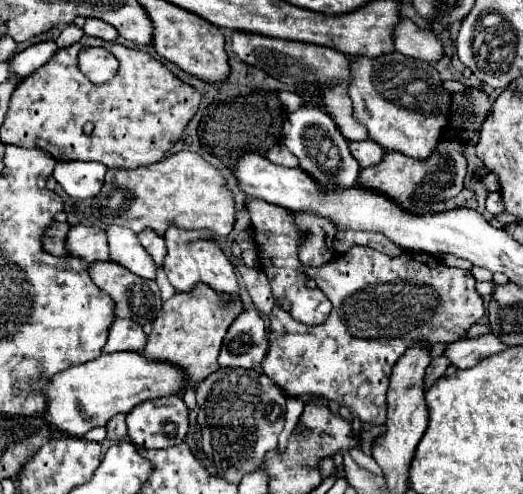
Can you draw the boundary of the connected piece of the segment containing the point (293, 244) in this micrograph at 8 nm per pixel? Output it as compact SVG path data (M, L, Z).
M248 197L246 209L250 213L250 221L252 221L252 229L254 229L254 241L258 245L258 257L260 257L260 263L262 263L266 277L270 279L274 299L280 303L282 297L288 297L292 301L290 315L304 325L324 323L328 313L332 310L332 304L326 299L326 295L322 295L322 291L306 287L308 277L302 275L302 271L300 271L302 263L298 263L298 245L302 241L302 235L294 227L294 217L286 209L282 209L278 205L270 205L262 199L250 199Z

